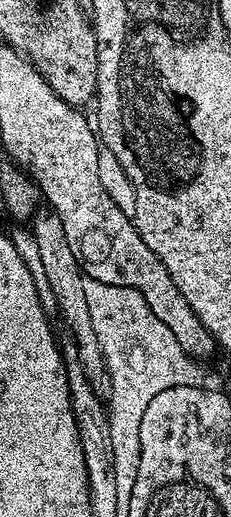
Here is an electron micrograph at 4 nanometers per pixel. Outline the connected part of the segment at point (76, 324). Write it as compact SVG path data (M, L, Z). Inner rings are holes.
M43 207L30 218L29 228L37 239L41 251L42 266L45 267L46 278L53 287L54 298L59 308L58 316L67 324L70 340L77 347L77 355L81 359L81 367L85 367L85 375L92 383L99 383L107 376L105 361L101 355L101 347L97 343L97 331L93 331L93 318L89 315L89 302L85 299L85 280L77 259L73 259L73 251L69 247L69 239L65 239L65 227L61 227L61 219L52 213L50 208Z

